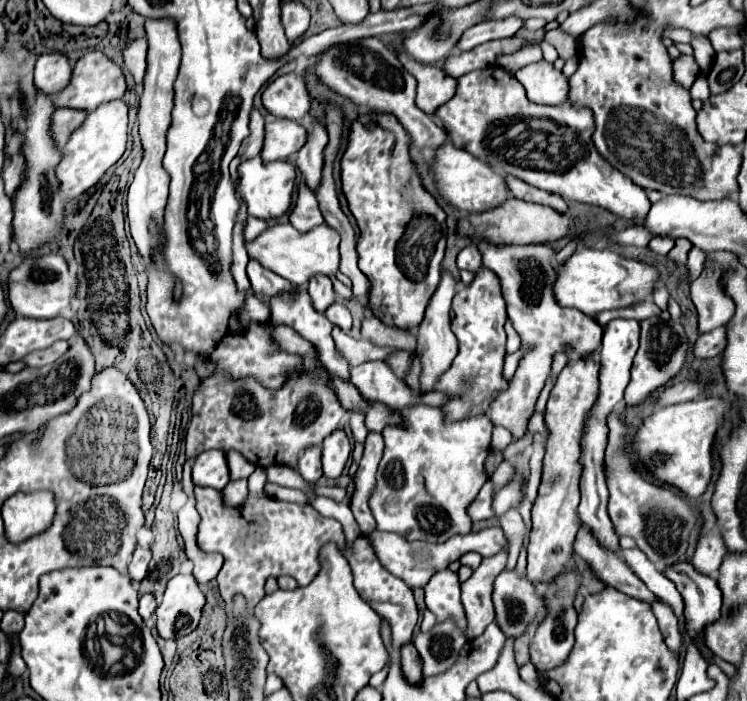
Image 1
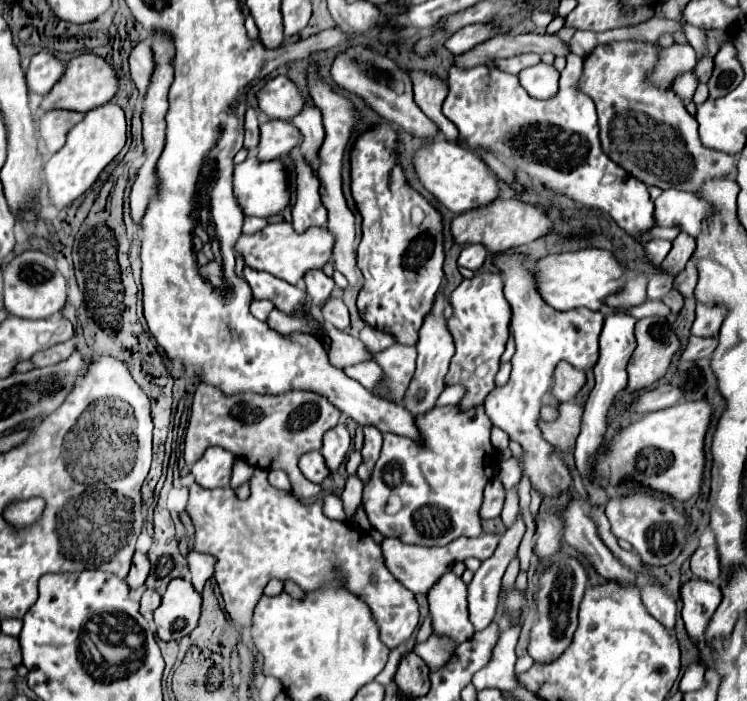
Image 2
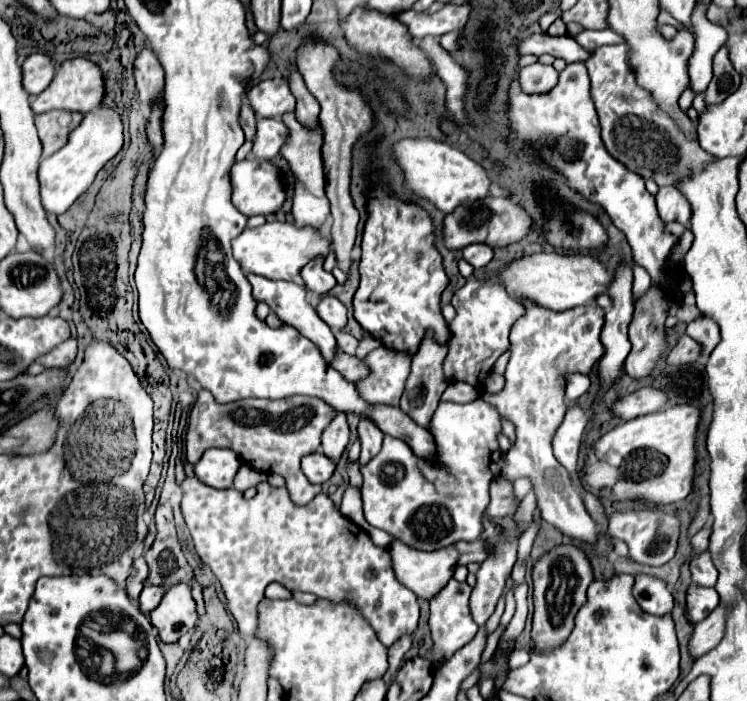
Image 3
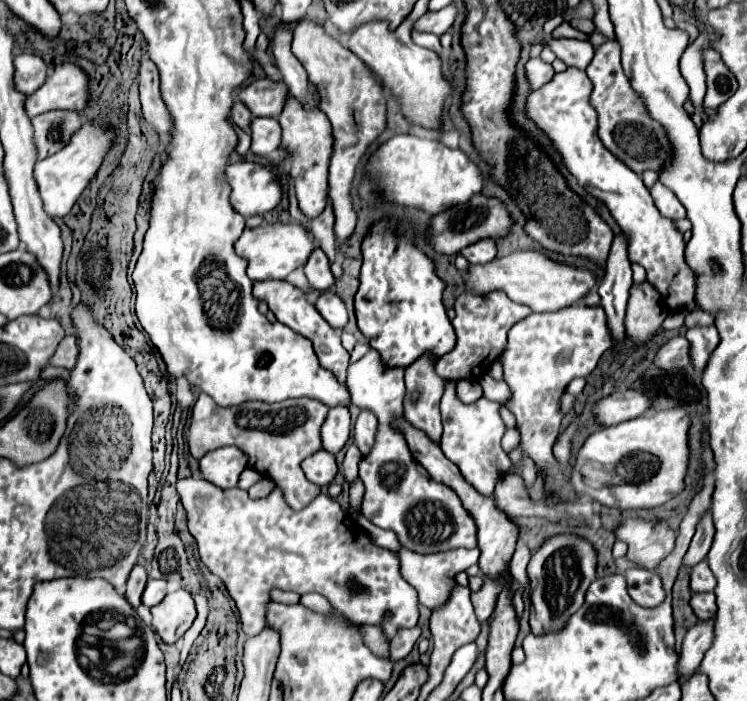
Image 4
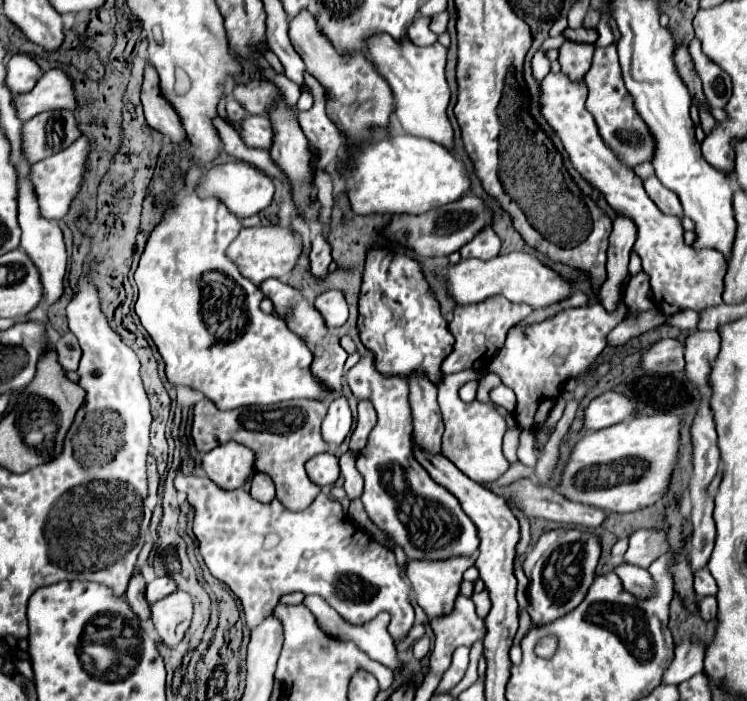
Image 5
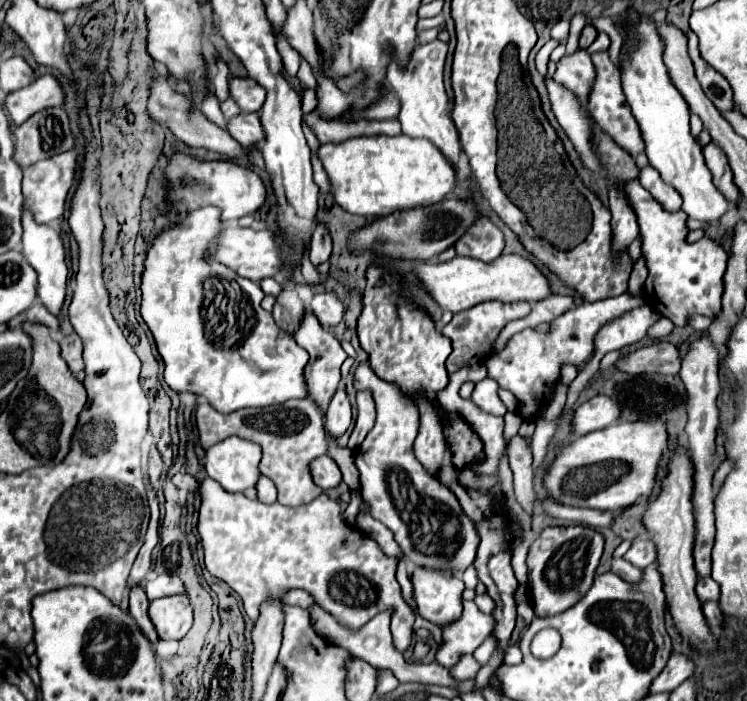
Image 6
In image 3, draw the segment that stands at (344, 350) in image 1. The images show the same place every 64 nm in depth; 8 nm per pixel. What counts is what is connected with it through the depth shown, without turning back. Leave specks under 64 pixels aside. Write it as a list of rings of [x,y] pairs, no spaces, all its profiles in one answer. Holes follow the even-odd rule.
[[[334,332],[334,336],[336,336],[336,340],[338,340],[338,348],[342,348],[344,352],[348,352],[348,354],[352,354],[354,356],[354,350],[356,350],[356,346],[358,346],[358,340],[352,336],[352,334],[348,334],[348,332]]]

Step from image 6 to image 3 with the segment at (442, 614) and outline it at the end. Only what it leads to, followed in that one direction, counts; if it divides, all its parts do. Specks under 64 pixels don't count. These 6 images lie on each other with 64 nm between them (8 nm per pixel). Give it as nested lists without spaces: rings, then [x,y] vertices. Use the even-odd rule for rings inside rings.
[[[400,540],[392,542],[392,546],[388,548],[390,556],[392,556],[392,566],[396,572],[396,578],[408,586],[418,598],[424,600],[432,600],[452,578],[452,572],[460,560],[460,566],[466,566],[470,562],[484,562],[488,558],[488,548],[484,548],[484,544],[480,544],[476,540],[476,544],[454,544],[452,548],[442,548],[436,552],[420,552],[414,548],[408,548],[406,544],[400,544]]]

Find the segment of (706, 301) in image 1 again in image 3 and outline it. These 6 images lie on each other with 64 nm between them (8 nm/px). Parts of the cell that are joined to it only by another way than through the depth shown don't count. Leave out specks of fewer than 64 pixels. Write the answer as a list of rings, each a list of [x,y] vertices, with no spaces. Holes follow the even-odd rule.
[[[700,318],[692,324],[688,324],[686,328],[686,334],[690,338],[694,338],[698,344],[700,344],[700,358],[708,358],[710,352],[716,348],[716,344],[720,342],[720,330],[718,330],[718,324],[712,320],[712,318]]]

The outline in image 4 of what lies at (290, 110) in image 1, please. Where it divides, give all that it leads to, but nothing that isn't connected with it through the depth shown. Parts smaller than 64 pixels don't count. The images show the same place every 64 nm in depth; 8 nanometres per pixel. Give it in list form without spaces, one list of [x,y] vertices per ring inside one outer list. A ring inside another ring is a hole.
[[[262,78],[242,88],[238,96],[246,104],[246,108],[252,112],[252,116],[278,118],[284,108],[286,86],[282,82],[272,82],[268,78]]]

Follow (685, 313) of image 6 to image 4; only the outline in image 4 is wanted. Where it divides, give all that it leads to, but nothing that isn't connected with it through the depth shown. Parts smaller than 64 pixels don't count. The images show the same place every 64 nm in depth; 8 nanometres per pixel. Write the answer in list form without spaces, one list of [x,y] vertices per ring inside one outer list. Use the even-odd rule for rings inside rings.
[[[568,68],[560,74],[554,74],[550,82],[528,96],[528,114],[556,144],[566,168],[580,182],[580,186],[602,200],[610,208],[620,228],[628,232],[630,260],[644,266],[646,280],[658,290],[664,306],[668,310],[676,310],[676,306],[684,308],[696,300],[696,274],[686,262],[686,244],[682,240],[682,232],[670,218],[664,218],[658,212],[642,178],[622,164],[600,142],[596,112],[588,102],[590,90],[592,84],[586,72]]]

